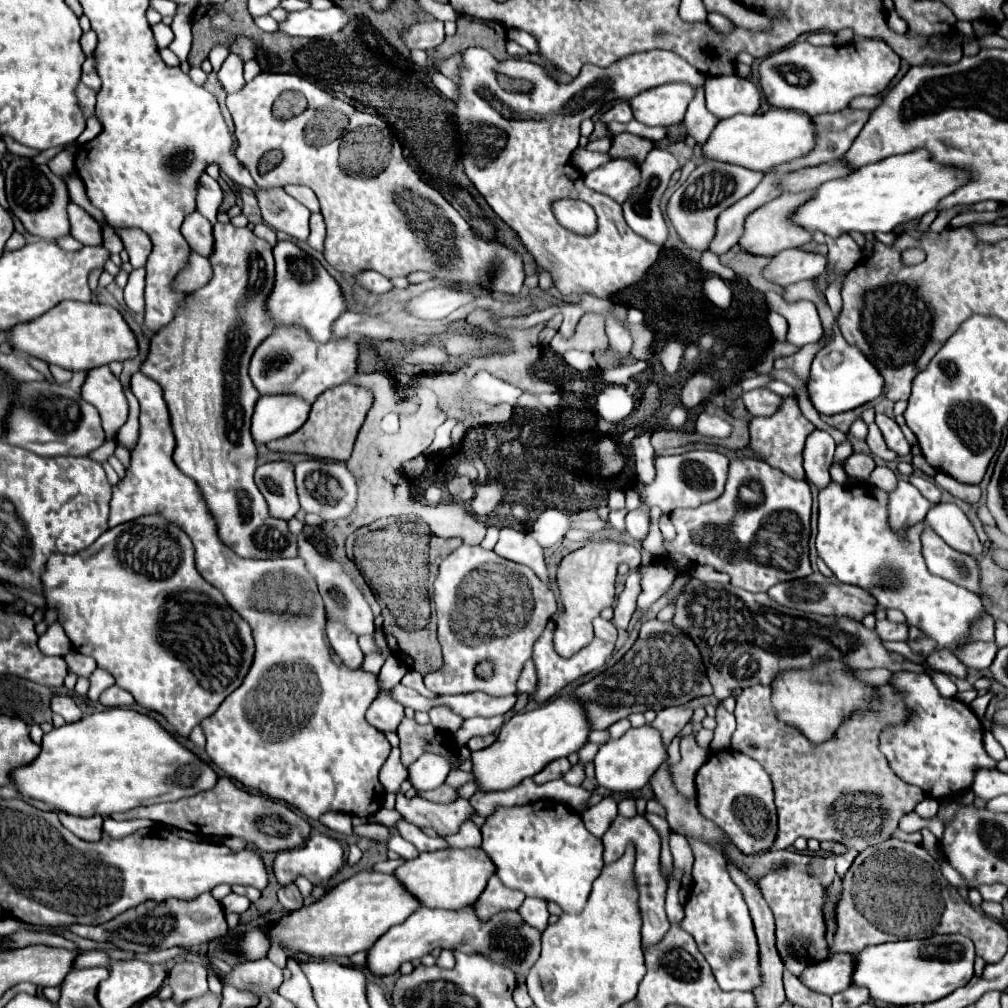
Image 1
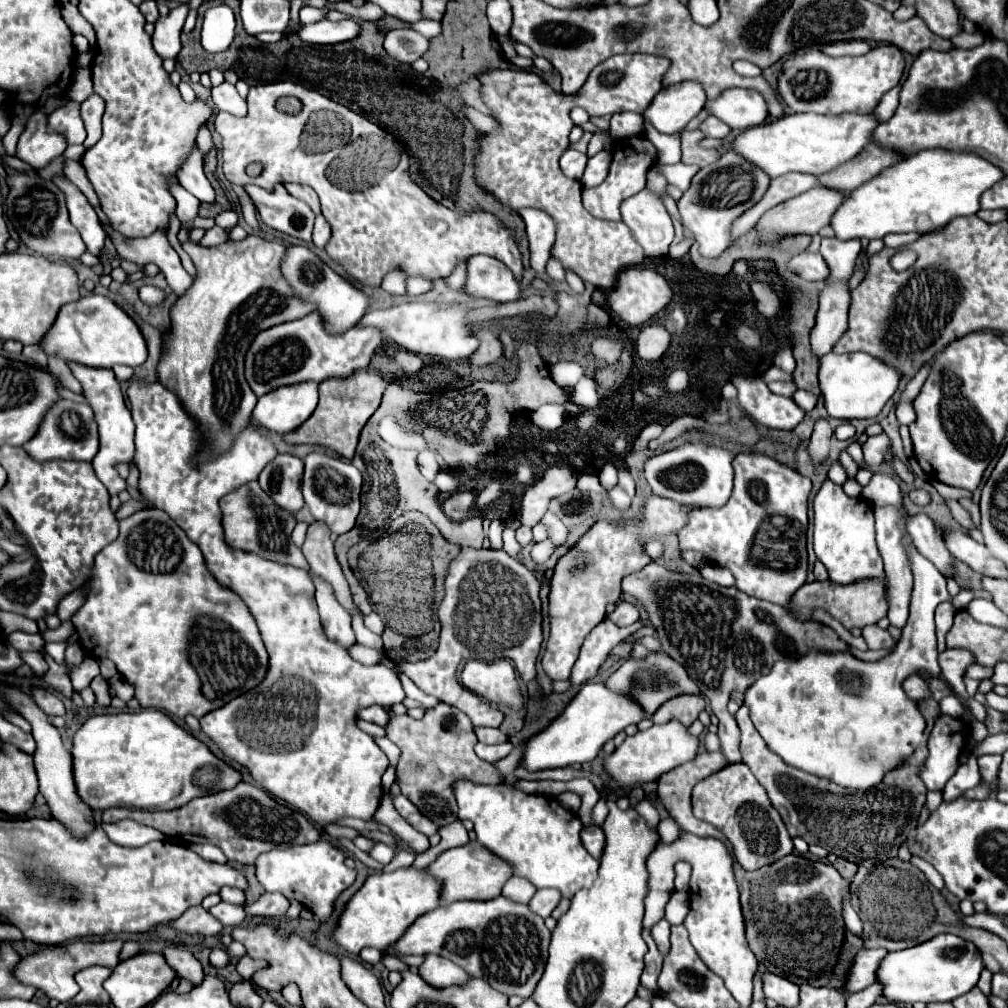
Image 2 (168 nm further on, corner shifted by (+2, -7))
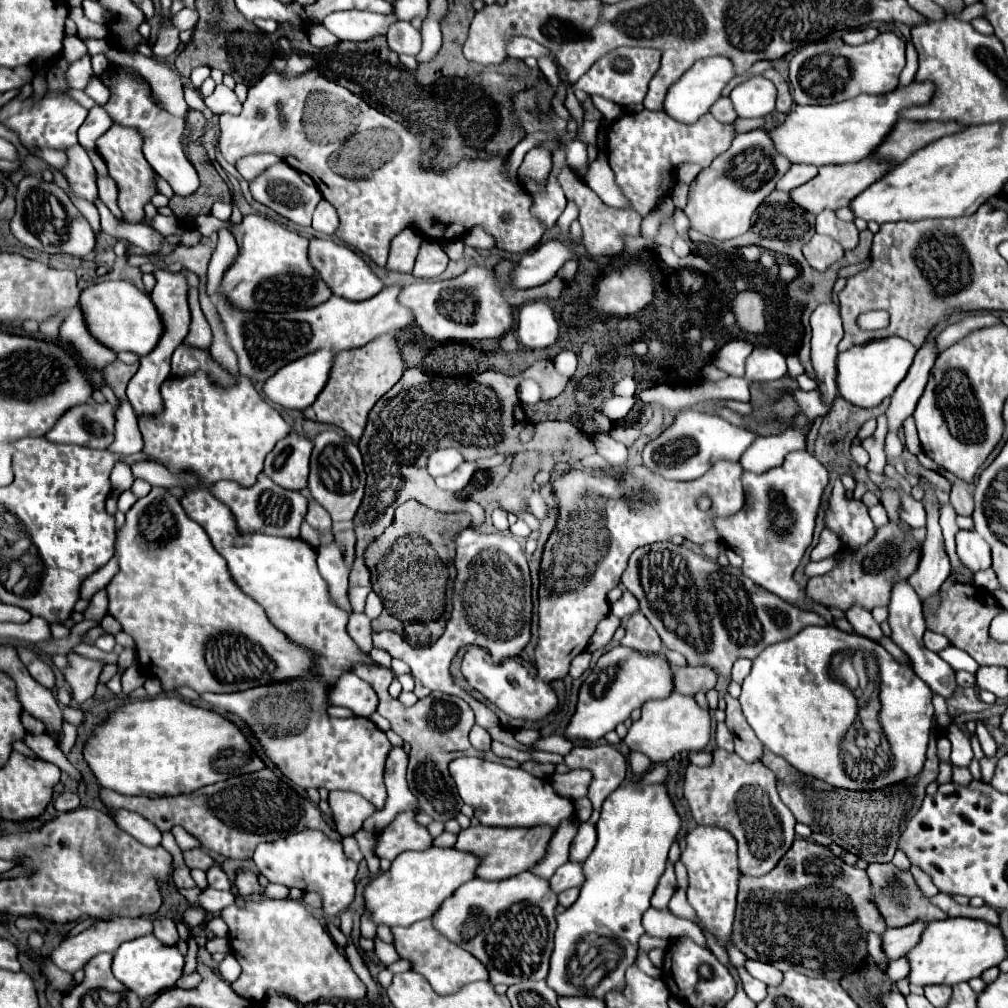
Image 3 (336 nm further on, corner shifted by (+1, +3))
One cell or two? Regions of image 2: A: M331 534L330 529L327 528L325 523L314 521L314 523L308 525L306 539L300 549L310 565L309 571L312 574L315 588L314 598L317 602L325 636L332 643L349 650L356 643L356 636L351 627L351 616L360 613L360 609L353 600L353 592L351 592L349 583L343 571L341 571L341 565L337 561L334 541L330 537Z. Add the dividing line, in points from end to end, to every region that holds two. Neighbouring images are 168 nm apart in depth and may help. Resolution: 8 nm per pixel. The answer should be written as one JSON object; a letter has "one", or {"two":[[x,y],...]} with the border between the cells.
{"A":{"two":[[312,576],[322,578],[331,587],[336,600],[350,616]]}}

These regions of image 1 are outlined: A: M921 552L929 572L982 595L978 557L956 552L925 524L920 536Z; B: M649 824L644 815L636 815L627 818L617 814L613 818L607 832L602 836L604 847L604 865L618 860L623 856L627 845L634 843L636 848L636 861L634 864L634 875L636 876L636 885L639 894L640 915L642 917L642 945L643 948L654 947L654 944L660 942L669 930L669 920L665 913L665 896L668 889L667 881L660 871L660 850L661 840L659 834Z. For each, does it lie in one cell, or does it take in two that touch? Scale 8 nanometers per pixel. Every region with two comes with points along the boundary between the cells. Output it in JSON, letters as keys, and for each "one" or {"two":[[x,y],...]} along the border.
{"A":"one","B":"one"}

